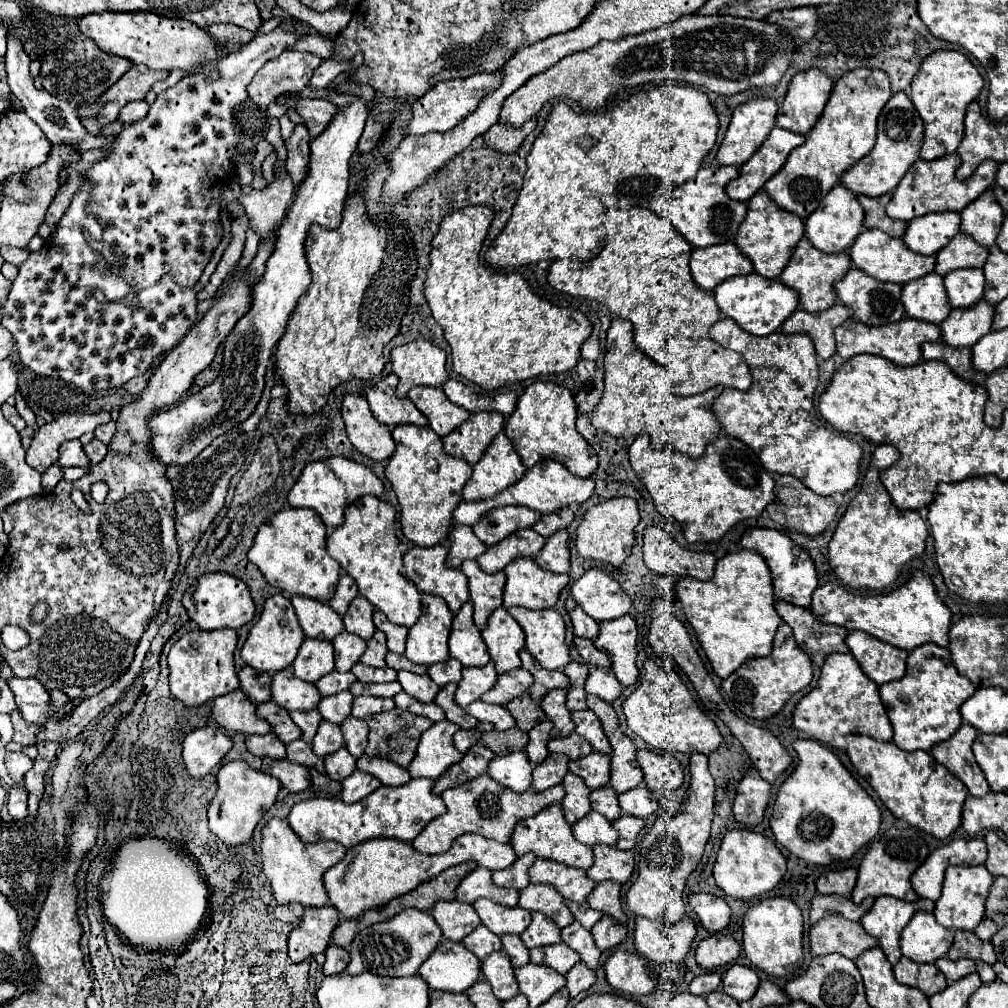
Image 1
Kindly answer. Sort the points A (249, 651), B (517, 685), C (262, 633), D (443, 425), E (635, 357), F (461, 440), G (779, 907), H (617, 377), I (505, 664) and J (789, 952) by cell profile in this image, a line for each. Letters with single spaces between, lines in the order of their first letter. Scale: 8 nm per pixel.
A C
B
D
E H
F
G J
I

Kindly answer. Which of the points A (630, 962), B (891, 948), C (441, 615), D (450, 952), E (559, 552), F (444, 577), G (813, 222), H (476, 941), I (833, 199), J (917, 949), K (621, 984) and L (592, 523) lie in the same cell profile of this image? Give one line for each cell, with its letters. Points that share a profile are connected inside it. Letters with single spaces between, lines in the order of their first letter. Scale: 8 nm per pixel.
A K
B
C
D
E
F
G I
H
J
L

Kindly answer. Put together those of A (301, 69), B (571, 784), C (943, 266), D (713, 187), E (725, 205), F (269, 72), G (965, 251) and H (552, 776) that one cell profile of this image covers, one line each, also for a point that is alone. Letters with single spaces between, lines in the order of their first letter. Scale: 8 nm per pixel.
A F
B
C G
D E
H

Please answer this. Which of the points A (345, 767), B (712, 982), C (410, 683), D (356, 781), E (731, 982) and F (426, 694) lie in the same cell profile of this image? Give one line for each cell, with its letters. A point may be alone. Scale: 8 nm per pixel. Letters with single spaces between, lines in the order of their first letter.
A
B
C F
D
E

